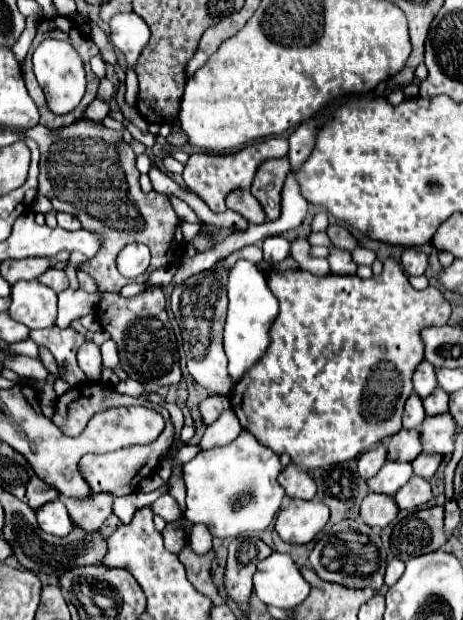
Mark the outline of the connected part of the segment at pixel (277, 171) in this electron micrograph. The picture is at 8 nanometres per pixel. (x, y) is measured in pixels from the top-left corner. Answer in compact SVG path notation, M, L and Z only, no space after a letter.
M268 159L256 169L256 179L252 181L252 195L260 201L268 219L280 217L280 193L284 179L290 171L290 161L286 159Z

